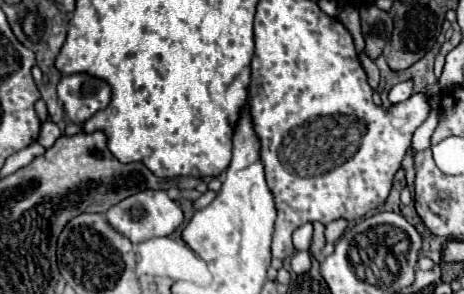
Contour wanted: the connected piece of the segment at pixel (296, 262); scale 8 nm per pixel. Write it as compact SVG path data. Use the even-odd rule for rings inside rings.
M295 252L291 258L291 270L295 274L305 274L311 268L311 254L309 252Z

